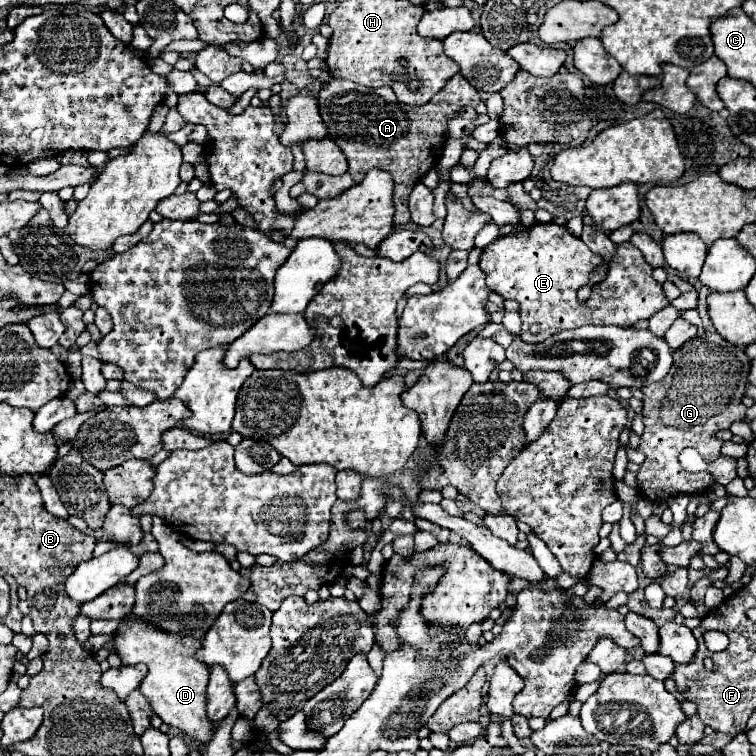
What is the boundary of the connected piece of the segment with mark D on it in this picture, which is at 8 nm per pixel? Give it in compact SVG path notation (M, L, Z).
M128 618L120 622L118 636L114 638L114 650L120 654L124 664L142 662L148 666L148 676L142 680L140 692L148 698L154 714L160 716L164 724L190 736L196 744L206 746L212 740L216 726L206 716L206 686L210 670L206 664L194 658L200 648L200 640L194 640L192 636L158 632L142 620L130 622Z

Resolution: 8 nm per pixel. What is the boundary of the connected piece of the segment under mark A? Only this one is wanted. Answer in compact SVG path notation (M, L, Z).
M454 76L434 100L424 106L408 106L398 102L390 86L366 88L350 80L332 80L318 94L320 114L328 128L328 136L340 146L350 164L350 174L358 184L370 168L382 168L394 176L396 188L402 188L402 216L394 216L396 226L410 220L408 196L420 182L420 160L426 154L426 172L438 164L446 142L448 120L454 118L466 104L480 104L478 90L462 76Z

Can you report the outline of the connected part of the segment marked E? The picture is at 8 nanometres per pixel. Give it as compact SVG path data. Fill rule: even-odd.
M534 224L516 234L504 234L482 250L480 268L486 274L486 284L502 298L516 300L520 304L518 314L522 318L522 342L538 344L556 332L580 328L584 324L596 326L634 326L642 318L650 318L670 302L664 296L662 284L652 278L652 268L646 264L642 252L624 242L610 258L610 270L604 282L592 288L592 296L586 304L578 300L578 290L588 284L588 276L602 262L602 256L594 254L580 238L572 236L566 226Z

